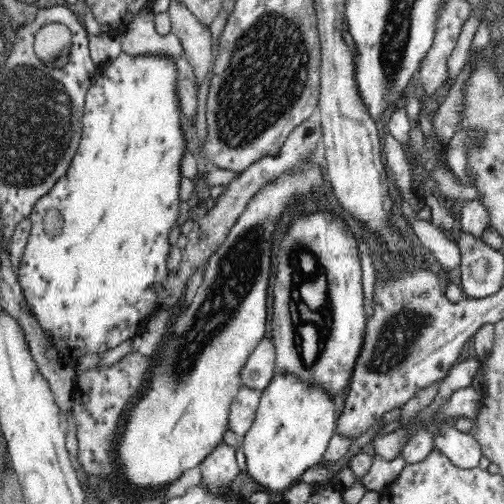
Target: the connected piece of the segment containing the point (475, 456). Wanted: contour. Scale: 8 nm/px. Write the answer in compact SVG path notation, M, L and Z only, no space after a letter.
M441 424L434 449L440 450L449 461L462 470L478 467L483 454L479 442L471 433L460 432L454 425Z

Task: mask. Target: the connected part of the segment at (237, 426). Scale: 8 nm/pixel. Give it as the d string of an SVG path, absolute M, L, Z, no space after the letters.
M240 388L230 406L229 429L242 438L254 423L257 408L262 396L261 390Z

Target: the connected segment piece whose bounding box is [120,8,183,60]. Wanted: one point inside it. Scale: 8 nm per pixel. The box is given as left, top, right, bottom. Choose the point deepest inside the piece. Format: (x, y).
(140, 38)

